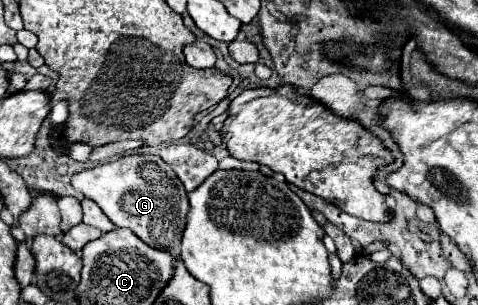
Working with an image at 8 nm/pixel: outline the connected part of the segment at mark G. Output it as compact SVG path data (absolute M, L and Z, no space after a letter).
M153 153L127 155L73 175L71 185L87 199L95 201L115 227L131 229L141 241L155 249L165 249L171 255L179 253L189 201L179 177L165 165L165 161L161 161L161 157Z

